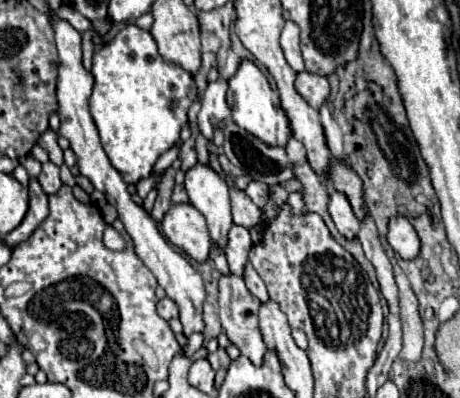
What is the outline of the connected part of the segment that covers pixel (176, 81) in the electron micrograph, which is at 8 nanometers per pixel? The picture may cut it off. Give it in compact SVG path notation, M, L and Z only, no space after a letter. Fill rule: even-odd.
M136 25L124 27L108 45L104 45L98 53L94 53L92 77L94 77L94 89L90 97L90 113L98 127L102 147L112 167L122 175L122 179L126 183L136 183L148 177L156 159L178 141L182 127L188 123L188 109L198 97L196 83L192 75L186 73L182 67L166 63L158 55L152 35L148 31L138 29Z

